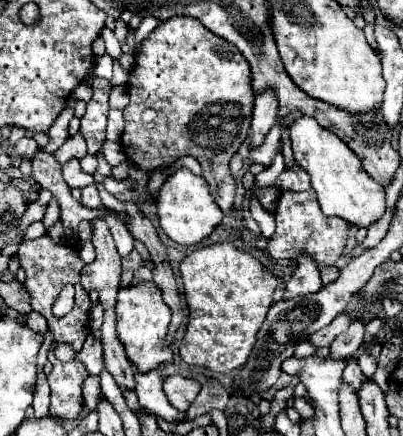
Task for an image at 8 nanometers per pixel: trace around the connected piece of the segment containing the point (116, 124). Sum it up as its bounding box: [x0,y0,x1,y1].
[106,109,122,141]

